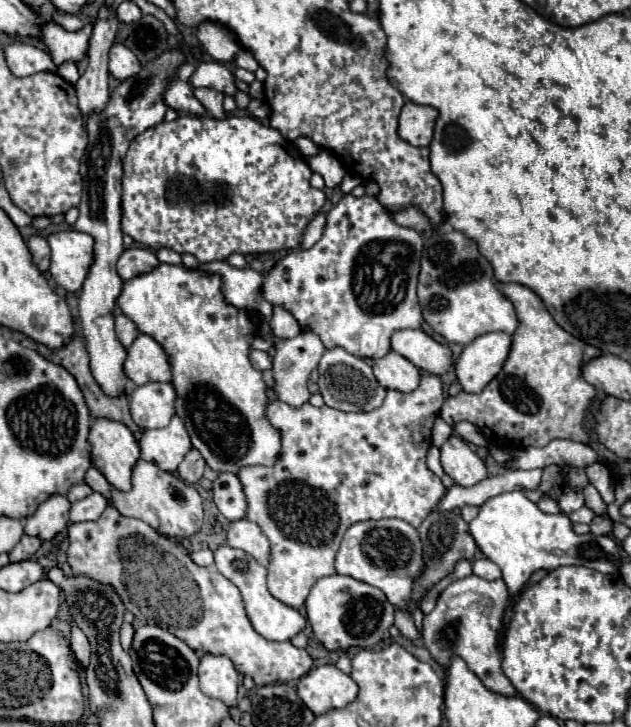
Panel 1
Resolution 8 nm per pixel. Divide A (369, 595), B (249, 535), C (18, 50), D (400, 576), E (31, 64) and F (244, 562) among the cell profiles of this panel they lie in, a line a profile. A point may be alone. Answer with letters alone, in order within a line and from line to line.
A
B
C E
D
F

